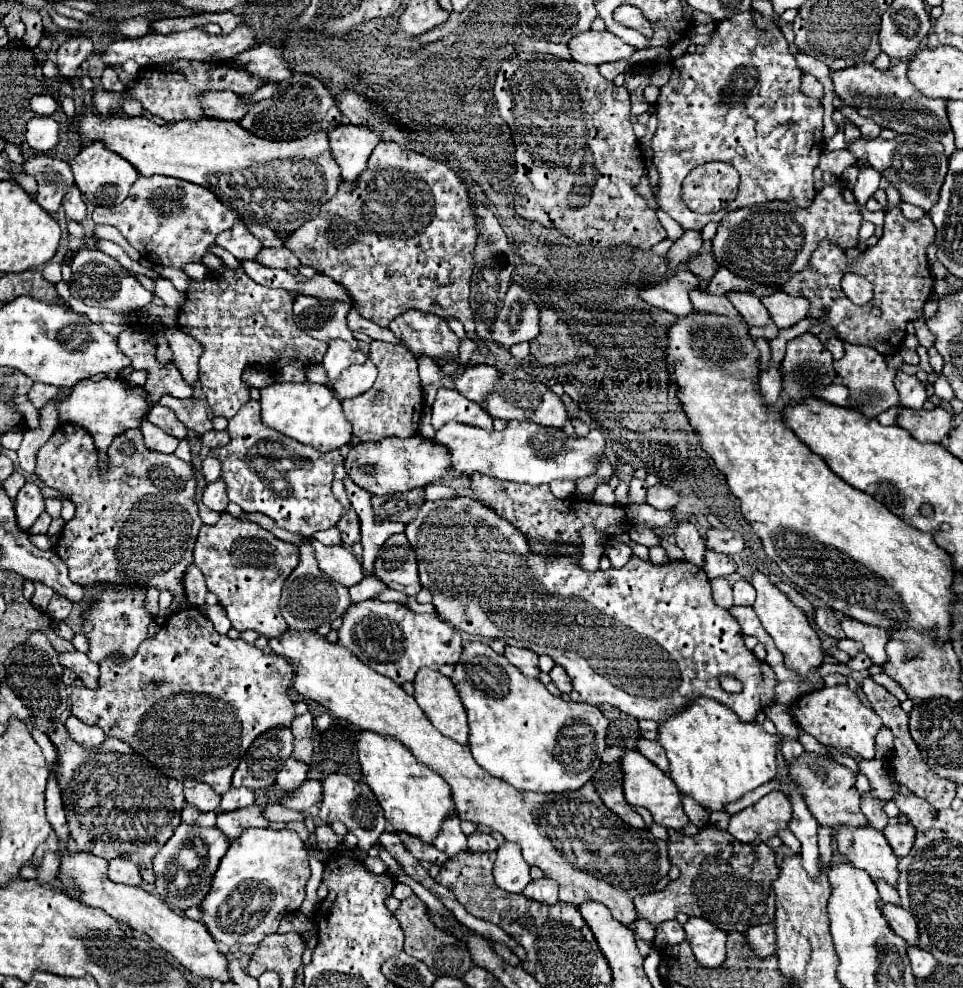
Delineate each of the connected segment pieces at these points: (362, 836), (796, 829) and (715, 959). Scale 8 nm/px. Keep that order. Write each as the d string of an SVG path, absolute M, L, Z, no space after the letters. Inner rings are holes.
M328 774L322 780L322 802L318 810L320 820L332 824L332 822L342 822L350 834L358 838L358 848L362 852L368 852L372 844L380 838L380 834L386 828L386 818L384 812L380 810L380 804L376 802L376 796L364 782L356 782L346 774Z
M798 792L788 794L792 802L792 820L790 820L790 830L802 844L802 866L810 874L810 878L820 876L820 866L818 866L818 822L806 808L802 796Z
M690 918L684 924L686 940L694 952L696 962L704 968L716 968L726 958L726 932L706 922L704 918Z

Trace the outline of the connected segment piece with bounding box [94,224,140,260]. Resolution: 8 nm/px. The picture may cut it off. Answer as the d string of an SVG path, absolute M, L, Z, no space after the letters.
M102 224L102 226L96 226L96 228L94 228L94 234L96 234L96 238L106 238L106 240L116 242L116 244L118 244L118 246L120 246L132 260L140 260L140 254L128 244L128 240L126 240L116 228Z

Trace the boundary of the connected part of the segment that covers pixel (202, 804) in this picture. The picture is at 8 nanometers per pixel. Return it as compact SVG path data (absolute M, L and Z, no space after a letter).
M186 780L184 782L184 796L190 806L196 806L202 812L216 812L220 804L220 796L204 782L196 780Z

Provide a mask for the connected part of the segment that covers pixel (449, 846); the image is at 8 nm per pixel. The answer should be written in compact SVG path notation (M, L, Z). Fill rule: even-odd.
M450 816L442 828L440 828L440 836L434 840L434 846L442 852L448 854L448 858L456 856L458 852L468 850L468 838L464 836L464 832L460 830L460 818Z

